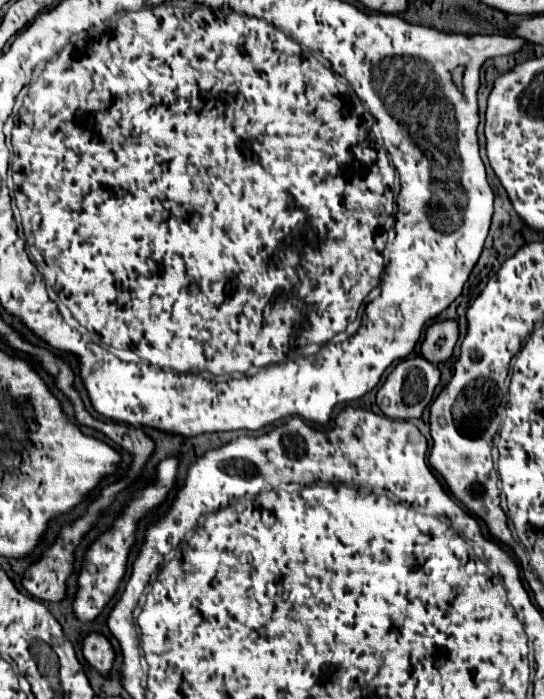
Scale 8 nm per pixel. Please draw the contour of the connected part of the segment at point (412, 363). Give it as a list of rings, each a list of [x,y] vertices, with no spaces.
[[[411,356],[401,360],[393,372],[387,376],[385,384],[377,392],[377,406],[387,418],[397,420],[417,420],[421,418],[425,406],[433,400],[435,386],[439,384],[439,370],[435,364],[429,364],[423,356]]]

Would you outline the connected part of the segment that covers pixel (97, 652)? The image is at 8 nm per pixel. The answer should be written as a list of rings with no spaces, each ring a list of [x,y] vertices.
[[[89,634],[83,640],[83,658],[101,674],[107,674],[113,666],[115,652],[103,634]]]

